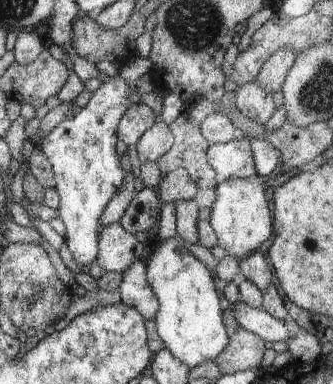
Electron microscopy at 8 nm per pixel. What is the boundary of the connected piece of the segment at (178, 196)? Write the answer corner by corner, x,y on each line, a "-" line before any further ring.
176,169
170,174
164,175
156,188
156,193
162,204
194,200
197,186
184,169

